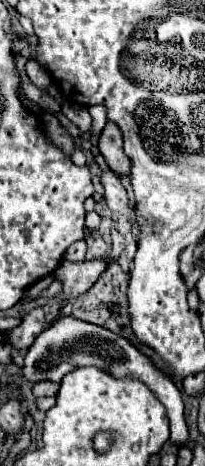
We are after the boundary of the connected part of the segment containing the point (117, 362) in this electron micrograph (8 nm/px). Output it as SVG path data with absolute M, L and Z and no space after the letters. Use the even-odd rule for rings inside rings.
M57 317L51 325L47 325L47 329L35 339L31 349L27 351L25 363L23 363L23 375L31 383L37 383L43 379L51 379L51 381L59 383L63 379L63 375L67 375L79 367L89 367L89 365L97 367L101 371L107 371L109 375L113 375L117 379L133 377L133 379L143 381L155 393L155 397L165 405L167 417L171 421L171 443L175 443L175 445L189 443L189 431L187 431L187 425L183 419L181 393L173 385L173 381L169 377L165 377L161 371L157 371L153 367L153 363L145 355L141 355L125 337L119 337L113 331L107 331L99 325L85 323L75 317Z

